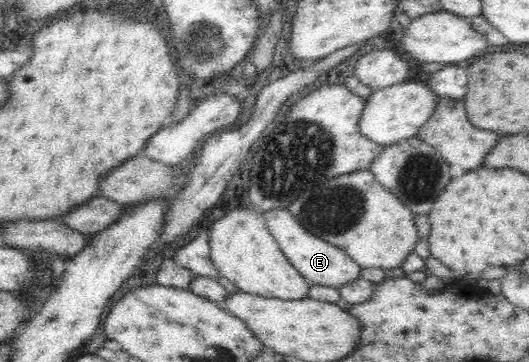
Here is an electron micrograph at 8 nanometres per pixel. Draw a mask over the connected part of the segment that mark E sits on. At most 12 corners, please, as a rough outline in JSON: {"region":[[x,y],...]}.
{"region":[[285,210],[261,214],[307,280],[337,288],[360,276],[344,250]]}

